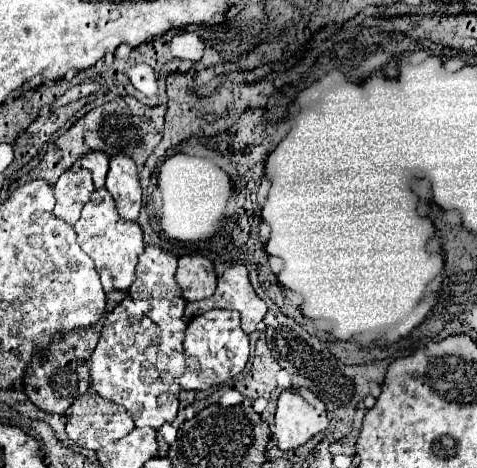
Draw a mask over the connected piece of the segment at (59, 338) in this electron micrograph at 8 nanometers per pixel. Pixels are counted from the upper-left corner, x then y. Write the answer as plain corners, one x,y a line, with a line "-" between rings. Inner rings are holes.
111,290
107,292
107,306
105,306
105,314
101,316
101,320
95,326
89,328
75,328
71,332
57,332
51,340
51,344
47,348
41,348
35,352
35,356
31,358
31,362
25,368
23,374
23,388
29,396
29,400
45,410
45,412
55,412
55,414
65,414
67,408
89,390
89,370
91,370
91,354
95,350
95,344
99,340
101,328
105,324
105,316
121,302
125,300
129,294
127,292
119,292
119,290

